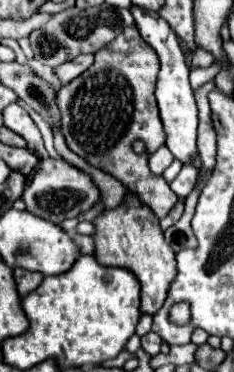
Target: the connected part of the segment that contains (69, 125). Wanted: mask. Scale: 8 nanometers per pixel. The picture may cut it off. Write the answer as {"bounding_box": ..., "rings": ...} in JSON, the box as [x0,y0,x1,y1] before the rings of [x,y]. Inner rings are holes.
{"bounding_box":[56,26,178,218],"rings":[[[136,26],[124,28],[120,32],[120,36],[116,36],[108,46],[102,46],[94,54],[94,64],[84,74],[80,74],[78,78],[74,78],[70,84],[62,86],[56,92],[56,104],[60,108],[62,134],[66,138],[68,148],[74,154],[78,154],[80,158],[84,158],[90,166],[100,168],[102,172],[120,180],[130,192],[140,196],[140,202],[144,206],[148,206],[158,218],[164,218],[172,210],[172,206],[178,202],[178,196],[170,190],[164,176],[152,174],[152,170],[148,166],[148,154],[152,154],[160,146],[164,146],[164,128],[162,128],[156,98],[154,98],[158,68],[160,68],[160,64],[158,64],[156,52],[140,38]],[[134,140],[144,140],[148,154],[142,154],[142,156],[134,154],[130,148],[130,144]]]}

